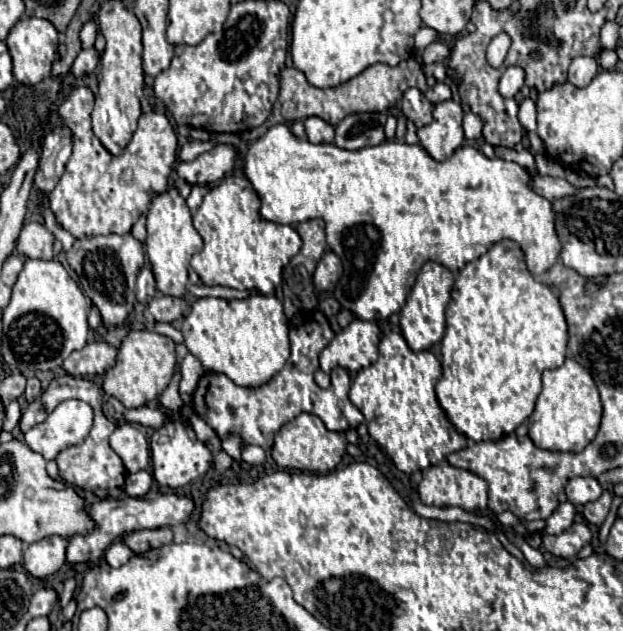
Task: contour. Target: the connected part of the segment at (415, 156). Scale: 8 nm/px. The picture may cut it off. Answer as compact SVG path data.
M274 125L274 127L268 129L266 135L262 135L250 147L250 151L246 155L244 173L250 179L252 187L258 191L260 199L262 199L262 209L260 209L262 219L268 219L268 221L274 221L274 223L284 223L284 225L296 225L296 223L302 223L302 221L314 219L314 217L324 219L328 247L340 257L342 267L344 267L342 279L338 281L338 285L334 289L334 297L342 303L344 309L350 309L358 319L378 321L380 317L386 319L392 313L398 313L404 307L404 303L406 303L406 297L408 297L408 293L410 293L410 289L412 289L412 285L414 285L414 281L418 277L420 267L428 259L430 261L438 261L440 265L444 265L450 271L460 271L462 265L466 265L468 261L474 261L482 253L486 253L486 249L490 249L490 245L494 245L494 243L498 243L502 239L514 239L522 247L522 251L526 253L526 265L528 265L530 273L534 277L538 277L538 275L550 271L552 265L560 257L562 245L558 241L556 227L554 227L552 203L548 199L544 199L542 195L534 193L534 189L530 189L530 171L526 167L520 167L518 163L510 163L510 161L504 161L504 159L488 159L482 151L478 151L476 147L470 147L470 145L458 147L454 151L454 155L450 159L446 159L446 161L434 161L426 153L426 149L420 147L420 145L408 145L408 143L400 143L400 141L384 141L378 147L364 147L364 149L358 149L358 151L348 151L348 149L338 149L332 143L330 145L326 145L326 143L314 145L310 141L302 141L302 139L294 137L292 131L286 125Z

